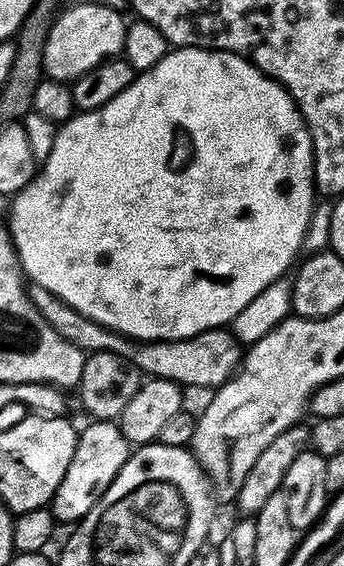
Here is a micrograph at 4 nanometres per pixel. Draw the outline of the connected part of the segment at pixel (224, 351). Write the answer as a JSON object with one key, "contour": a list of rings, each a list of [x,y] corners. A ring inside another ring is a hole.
{"contour":[[[34,284],[28,285],[27,295],[33,302],[33,308],[37,308],[37,312],[41,312],[41,316],[45,316],[45,320],[57,330],[58,335],[65,336],[69,344],[77,344],[77,348],[81,348],[87,354],[97,352],[120,354],[144,375],[177,382],[184,388],[190,388],[190,386],[218,388],[230,380],[241,362],[240,343],[234,333],[227,328],[206,330],[192,338],[182,338],[172,342],[136,342],[130,338],[124,338],[115,330],[89,320],[89,316],[81,316],[77,308],[69,308],[69,304],[65,304],[45,288]]]}

